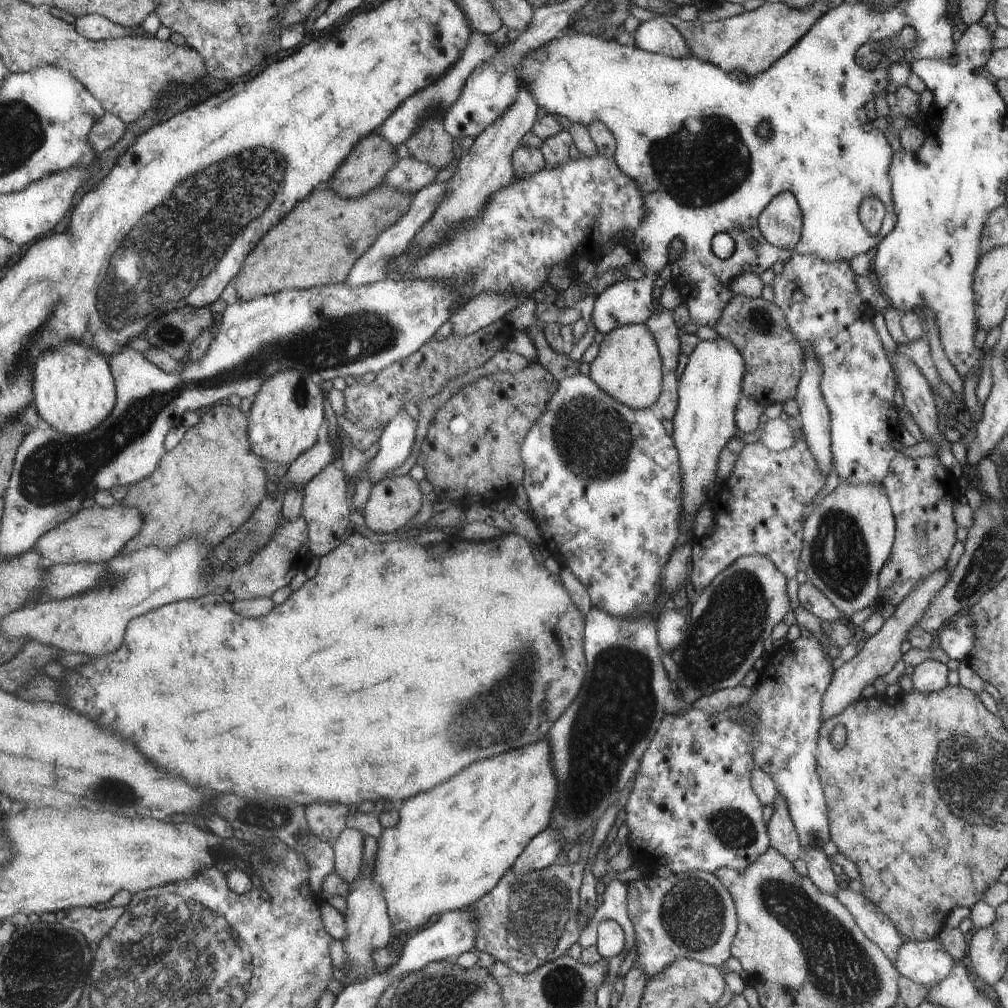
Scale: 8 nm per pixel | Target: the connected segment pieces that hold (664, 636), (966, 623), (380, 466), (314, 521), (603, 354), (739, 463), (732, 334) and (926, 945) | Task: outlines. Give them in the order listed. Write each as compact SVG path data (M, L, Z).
M670 604L663 606L663 611L658 621L658 637L660 645L666 653L670 653L682 644L685 633L688 632L688 621L686 613L680 614Z
M964 613L957 620L949 621L939 634L939 647L949 658L967 658L973 646L972 620Z
M405 410L401 413L397 413L387 425L384 426L378 440L378 450L375 455L369 460L367 467L368 479L372 486L386 477L386 473L390 470L395 470L397 466L401 466L409 452L416 436L417 421L411 420L411 416L408 416Z
M335 459L328 462L311 481L303 486L302 505L300 515L305 519L308 527L308 549L311 556L322 557L336 548L343 540L345 528L350 521L347 506L346 472L340 461Z
M644 322L610 330L598 344L597 356L589 363L588 377L617 402L632 409L647 409L656 402L662 389L663 359L659 358L659 347L655 343Z
M789 417L786 423L794 430L794 445L780 451L769 450L759 441L746 444L733 464L732 471L716 491L711 493L711 509L714 515L713 528L703 537L692 536L691 548L691 584L694 592L699 594L709 586L713 577L720 573L731 562L741 555L765 555L785 578L795 578L799 568L799 548L802 548L801 529L803 528L801 513L803 507L813 500L826 481L820 474L820 467L813 458L804 436L800 430L798 418Z
M733 295L725 310L722 311L719 322L711 328L715 329L719 337L723 337L732 343L743 356L744 378L741 394L746 397L753 397L763 406L783 403L785 400L795 397L795 388L799 386L800 377L803 376L805 354L789 332L787 321L780 307L773 304L773 302L767 302L760 296L752 299L743 295Z
M934 938L924 941L905 940L891 962L901 977L907 977L927 988L943 981L955 964L954 958Z

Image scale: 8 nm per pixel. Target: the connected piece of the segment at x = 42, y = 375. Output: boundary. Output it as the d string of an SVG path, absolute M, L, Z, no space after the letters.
M77 341L64 342L40 356L33 370L35 409L49 426L61 434L79 437L91 433L107 421L116 408L116 378L110 359L95 349Z

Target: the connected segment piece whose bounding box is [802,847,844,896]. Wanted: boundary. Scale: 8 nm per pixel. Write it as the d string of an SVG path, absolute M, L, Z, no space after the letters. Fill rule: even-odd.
M805 848L802 857L806 862L807 876L812 883L827 894L836 896L836 891L843 886L843 879L836 877L831 871L828 856L822 849Z

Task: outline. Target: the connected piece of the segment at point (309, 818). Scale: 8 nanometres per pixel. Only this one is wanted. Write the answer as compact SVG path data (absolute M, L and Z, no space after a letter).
M317 801L304 808L304 820L319 840L332 844L345 828L345 818L350 813L348 806Z

